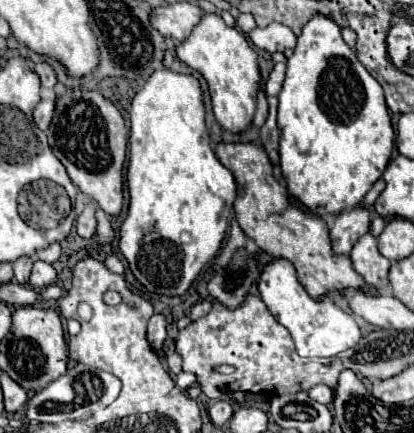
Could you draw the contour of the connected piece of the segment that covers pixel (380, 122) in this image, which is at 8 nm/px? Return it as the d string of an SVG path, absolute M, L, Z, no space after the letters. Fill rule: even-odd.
M314 16L302 30L298 44L294 48L294 54L288 58L288 70L286 70L286 78L282 84L282 92L278 94L278 128L280 128L280 166L282 166L282 174L286 178L288 184L288 192L300 202L304 204L310 212L324 216L324 214L340 214L342 210L352 210L354 206L358 206L362 202L362 198L366 196L366 192L372 188L372 184L382 176L382 172L388 166L392 148L394 148L394 130L392 130L392 122L390 122L390 114L388 114L388 106L384 100L384 90L378 84L378 80L374 80L368 70L360 64L360 60L356 58L356 52L342 40L340 36L340 28L336 26L336 22L332 22L326 16Z

